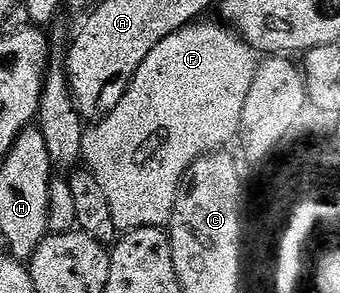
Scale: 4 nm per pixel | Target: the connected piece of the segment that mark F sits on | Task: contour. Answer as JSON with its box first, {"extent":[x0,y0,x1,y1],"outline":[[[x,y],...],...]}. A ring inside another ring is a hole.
{"extent":[81,23,259,231],"outline":[[[194,23],[186,25],[184,29],[175,31],[171,35],[167,35],[167,39],[160,41],[151,51],[151,55],[147,55],[147,59],[143,59],[141,66],[137,68],[137,74],[129,82],[129,89],[123,95],[121,102],[106,117],[102,117],[100,121],[90,124],[85,130],[81,156],[84,164],[89,164],[86,165],[88,172],[93,174],[93,178],[97,180],[99,187],[103,189],[103,195],[111,207],[114,226],[118,230],[128,231],[130,229],[141,229],[145,225],[156,225],[158,227],[168,226],[171,215],[173,214],[173,208],[175,207],[177,188],[183,179],[183,175],[191,167],[191,163],[195,163],[200,157],[207,156],[208,153],[224,150],[226,148],[225,144],[228,141],[236,142],[238,140],[241,132],[243,103],[247,103],[247,91],[251,91],[251,83],[257,74],[259,57],[250,45],[245,44],[232,29],[226,27],[224,24],[201,24]]]}

